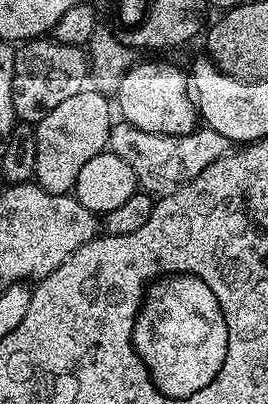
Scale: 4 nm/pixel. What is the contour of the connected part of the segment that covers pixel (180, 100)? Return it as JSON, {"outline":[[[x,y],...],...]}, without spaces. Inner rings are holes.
{"outline":[[[140,60],[138,63],[131,66],[131,69],[124,73],[121,83],[117,90],[117,98],[119,97],[119,105],[117,101],[117,113],[122,120],[129,122],[133,127],[141,127],[141,131],[149,131],[150,133],[164,133],[165,135],[189,135],[197,127],[197,110],[195,107],[195,99],[191,91],[189,84],[189,77],[186,72],[183,73],[175,65],[162,65],[159,61],[143,61]]]}

